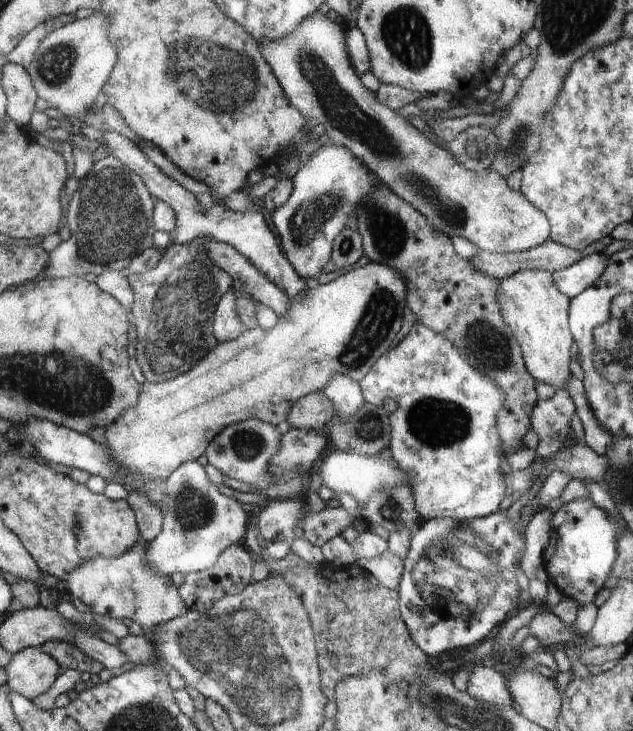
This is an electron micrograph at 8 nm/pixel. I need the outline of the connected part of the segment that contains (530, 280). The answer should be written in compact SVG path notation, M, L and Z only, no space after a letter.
M520 270L498 281L497 299L509 329L521 345L529 373L540 384L566 390L574 340L568 330L568 296L558 290L553 274L546 270Z

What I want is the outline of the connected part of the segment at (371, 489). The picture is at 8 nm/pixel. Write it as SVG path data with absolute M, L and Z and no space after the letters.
M332 450L332 454L328 454L326 458L319 460L318 463L310 471L310 475L318 473L322 478L322 485L330 488L335 495L350 494L350 496L359 504L361 508L370 500L370 496L380 490L382 486L394 486L400 480L405 480L406 474L396 464L396 461L384 460L384 458L376 458L375 456L362 456L356 452L340 452L340 450Z

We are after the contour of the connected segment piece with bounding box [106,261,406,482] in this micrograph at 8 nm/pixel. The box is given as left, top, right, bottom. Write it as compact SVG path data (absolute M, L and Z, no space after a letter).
M372 261L326 284L308 287L306 294L291 302L288 314L272 328L266 330L260 325L252 330L244 328L236 340L219 341L194 370L162 384L146 381L138 408L124 410L118 422L107 428L107 444L120 464L120 472L136 474L150 482L166 480L186 461L194 461L206 453L222 429L250 419L278 426L288 420L294 404L307 394L322 392L336 374L346 374L359 383L388 352L404 324L406 281L396 270Z

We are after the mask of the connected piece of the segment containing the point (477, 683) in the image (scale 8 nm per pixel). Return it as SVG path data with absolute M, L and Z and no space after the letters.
M472 666L466 692L478 701L491 702L508 708L514 706L504 674L488 666Z

